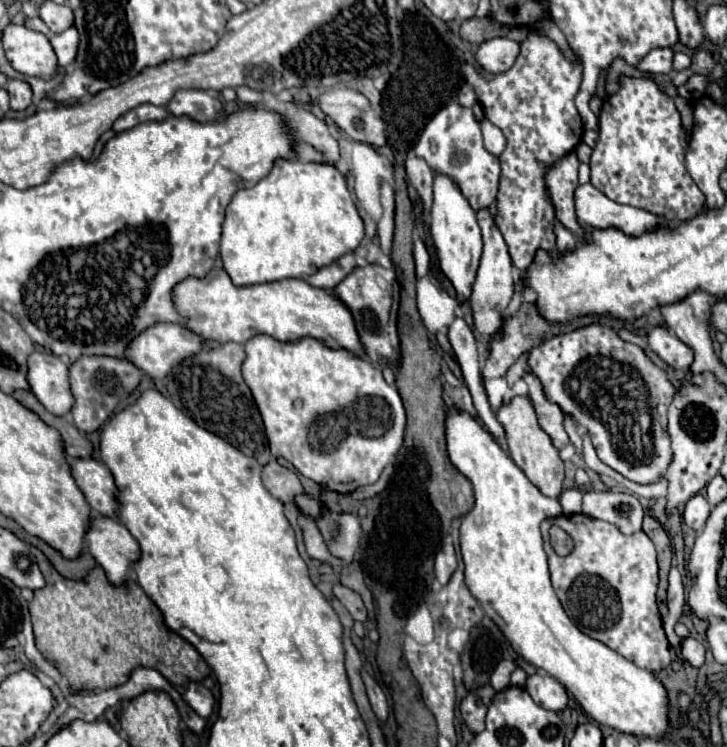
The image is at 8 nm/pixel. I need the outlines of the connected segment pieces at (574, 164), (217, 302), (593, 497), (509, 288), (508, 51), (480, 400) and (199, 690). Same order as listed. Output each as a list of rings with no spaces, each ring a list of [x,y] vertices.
[[[575,152],[565,154],[561,160],[551,164],[549,170],[545,172],[545,186],[549,192],[549,200],[555,208],[555,218],[563,226],[567,226],[571,232],[585,234],[579,228],[577,218],[575,218],[573,192],[575,192],[575,186],[579,186],[577,168],[579,168],[579,160],[577,160]]]
[[[213,268],[203,280],[187,278],[179,282],[175,286],[175,304],[179,314],[189,320],[187,328],[211,342],[245,344],[257,334],[273,336],[279,342],[299,342],[309,336],[331,350],[343,348],[355,356],[367,356],[349,308],[335,294],[299,278],[237,288],[223,268]]]
[[[587,490],[583,494],[583,514],[595,520],[605,520],[617,526],[623,534],[633,534],[641,530],[645,512],[639,500],[631,494]]]
[[[489,208],[477,210],[477,220],[479,220],[481,232],[483,232],[483,254],[481,254],[481,264],[479,264],[479,270],[477,270],[477,278],[475,278],[469,302],[471,302],[471,308],[473,308],[475,328],[477,328],[479,338],[481,338],[481,348],[487,352],[493,332],[497,332],[497,328],[501,326],[501,314],[503,314],[503,310],[507,308],[507,304],[513,296],[515,266],[511,262],[505,238],[501,236],[499,228],[495,226],[495,218],[493,218],[491,210]]]
[[[493,38],[479,44],[475,52],[475,60],[477,64],[481,64],[483,70],[491,74],[501,74],[513,66],[517,54],[519,54],[517,42],[509,38]]]
[[[455,318],[455,322],[449,328],[449,342],[453,346],[453,352],[457,356],[457,362],[463,370],[463,378],[467,388],[471,390],[473,396],[473,404],[477,408],[479,418],[483,420],[485,428],[503,444],[503,426],[499,426],[495,412],[491,410],[491,406],[487,404],[483,386],[481,386],[481,368],[479,368],[479,346],[477,340],[471,332],[471,328],[467,326],[467,322],[463,318]]]
[[[191,682],[191,684],[187,686],[187,692],[185,692],[183,698],[187,698],[187,704],[189,704],[199,716],[209,718],[209,716],[213,714],[213,704],[215,704],[215,700],[213,700],[213,694],[211,694],[203,684]]]

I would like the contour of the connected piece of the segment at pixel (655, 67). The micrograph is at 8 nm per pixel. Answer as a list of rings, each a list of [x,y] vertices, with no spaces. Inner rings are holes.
[[[655,48],[641,58],[637,70],[647,74],[671,74],[673,70],[671,64],[673,64],[673,52],[669,48]]]

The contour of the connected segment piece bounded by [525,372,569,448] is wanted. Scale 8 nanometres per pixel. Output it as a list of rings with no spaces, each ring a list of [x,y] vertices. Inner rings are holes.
[[[529,372],[525,376],[525,382],[529,384],[529,398],[533,402],[539,426],[551,436],[551,442],[553,442],[555,448],[563,448],[569,442],[569,438],[567,438],[565,430],[563,430],[563,412],[559,410],[557,404],[549,402],[543,396],[543,388],[541,388],[541,382],[539,382],[537,376],[533,376]]]

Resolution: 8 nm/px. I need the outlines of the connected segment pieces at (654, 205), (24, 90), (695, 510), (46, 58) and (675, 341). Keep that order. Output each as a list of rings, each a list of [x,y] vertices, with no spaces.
[[[621,78],[621,90],[603,102],[599,114],[599,138],[589,162],[591,184],[609,200],[653,212],[667,218],[669,222],[693,218],[705,208],[705,196],[685,170],[685,150],[685,130],[673,100],[665,96],[649,78]]]
[[[9,80],[7,84],[11,96],[11,110],[27,110],[31,106],[31,88],[23,80]]]
[[[697,494],[697,496],[693,496],[693,498],[685,504],[683,520],[685,520],[685,524],[687,524],[689,528],[701,532],[703,526],[705,526],[705,522],[707,522],[707,518],[709,518],[709,514],[711,514],[711,504],[707,502],[705,496]]]
[[[9,24],[3,34],[3,48],[9,64],[27,76],[49,80],[57,74],[57,56],[49,38],[27,26]]]
[[[655,326],[649,332],[649,348],[673,368],[689,368],[693,362],[693,350],[663,326]]]

